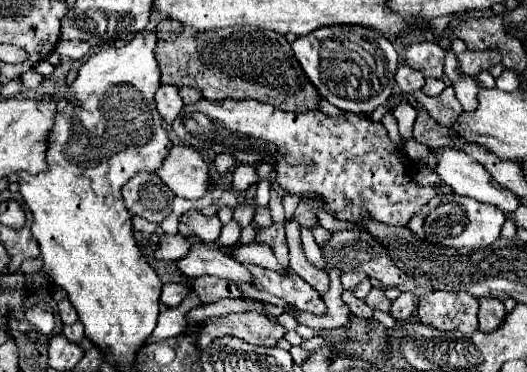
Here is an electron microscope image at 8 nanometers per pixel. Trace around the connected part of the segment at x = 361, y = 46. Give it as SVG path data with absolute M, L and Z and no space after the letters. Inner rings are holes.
M326 26L308 36L296 38L294 56L320 98L340 110L370 114L382 106L394 88L398 52L384 36L362 26Z

